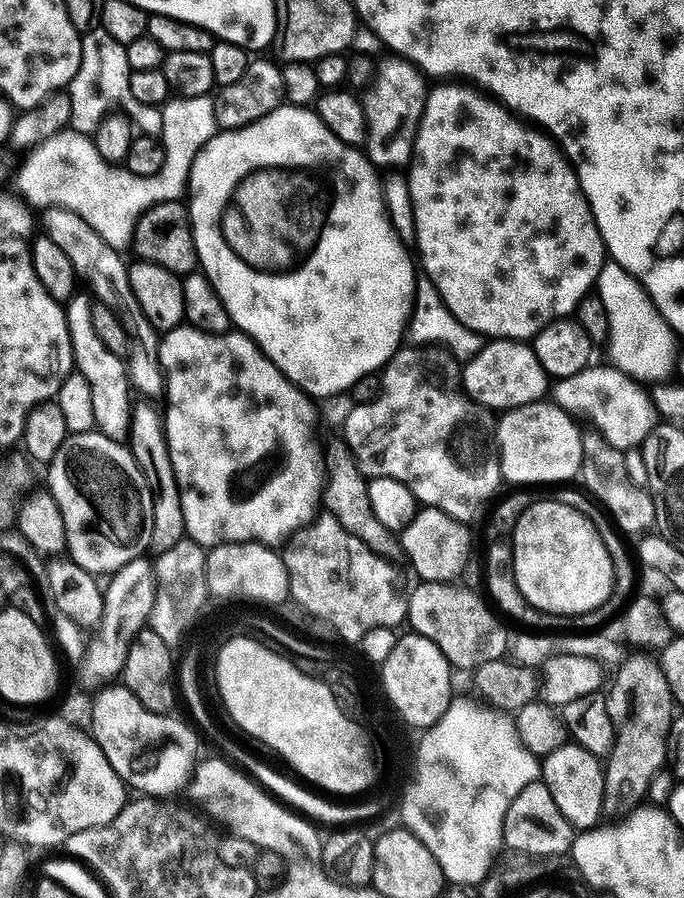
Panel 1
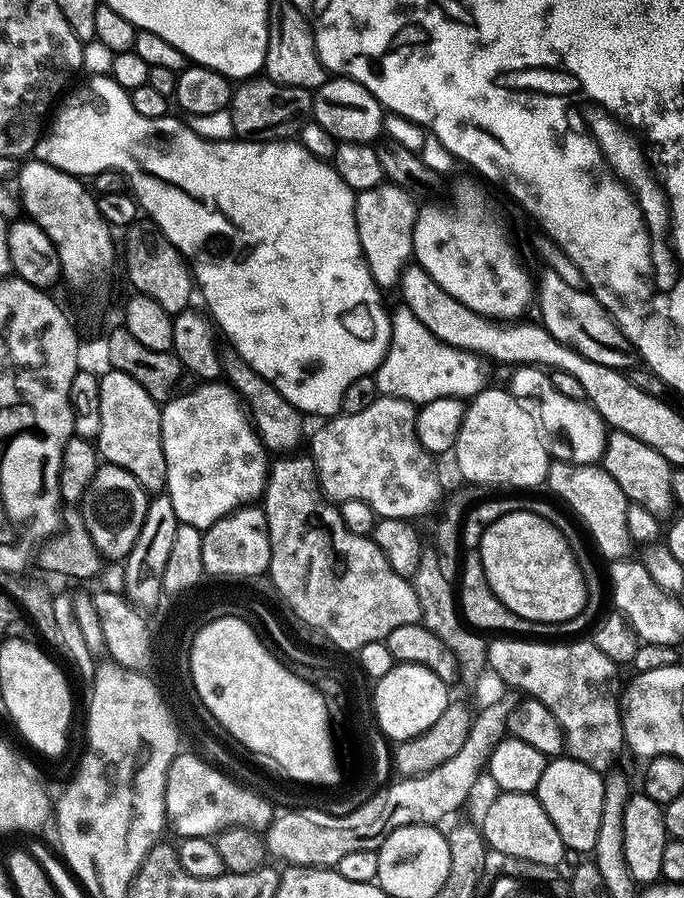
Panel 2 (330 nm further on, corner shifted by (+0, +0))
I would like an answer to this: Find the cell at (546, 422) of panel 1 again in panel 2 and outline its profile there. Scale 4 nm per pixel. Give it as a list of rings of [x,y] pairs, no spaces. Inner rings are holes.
[[[488,386],[467,401],[455,456],[457,470],[472,486],[501,484],[504,490],[528,490],[524,488],[541,487],[548,478],[550,448],[537,417],[505,389]]]

